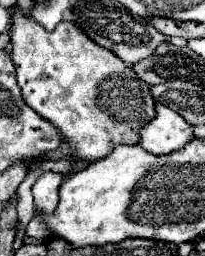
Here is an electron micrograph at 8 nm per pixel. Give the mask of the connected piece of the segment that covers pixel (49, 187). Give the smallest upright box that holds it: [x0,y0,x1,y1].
[32,173,64,215]

